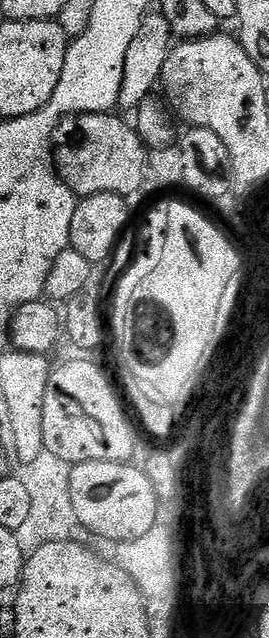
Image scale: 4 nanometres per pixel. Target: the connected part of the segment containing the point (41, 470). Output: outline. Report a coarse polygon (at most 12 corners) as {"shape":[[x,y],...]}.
{"shape":[[44,452],[24,466],[31,512],[18,530],[27,555],[78,528],[71,466]]}

